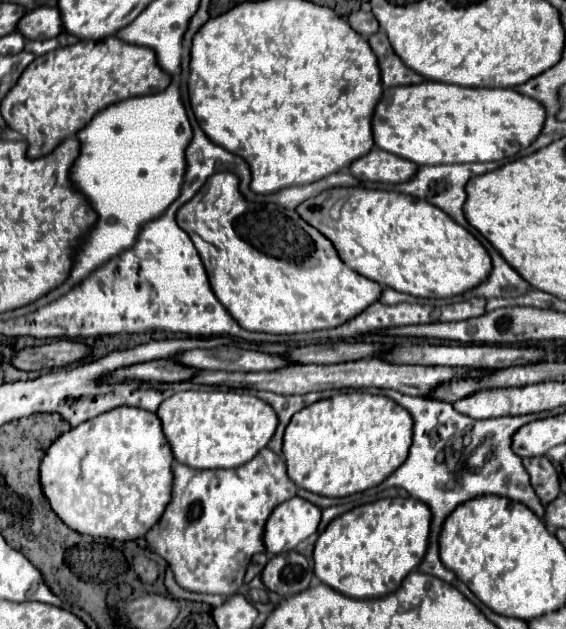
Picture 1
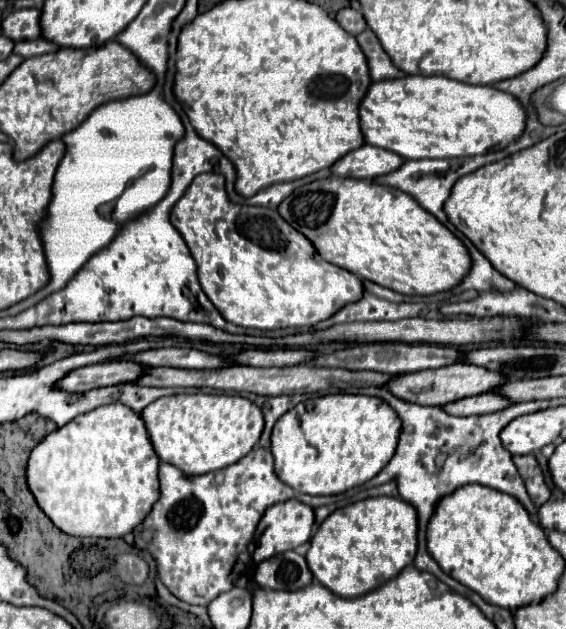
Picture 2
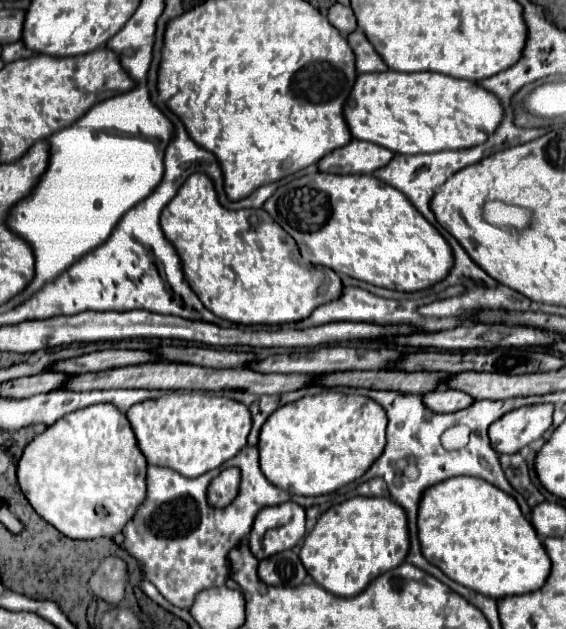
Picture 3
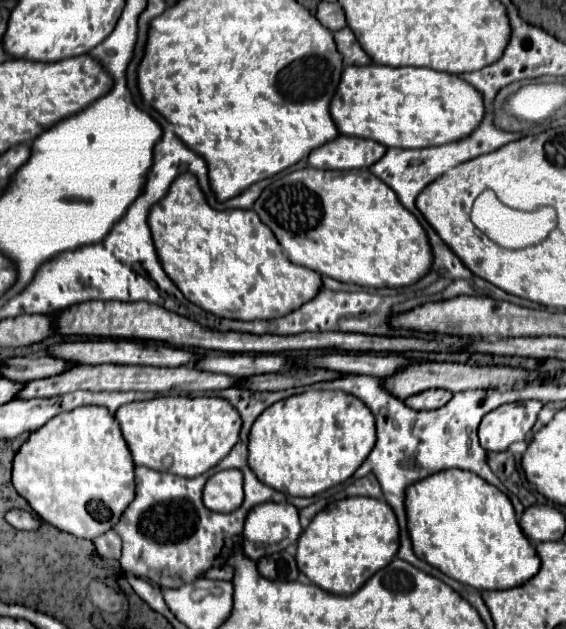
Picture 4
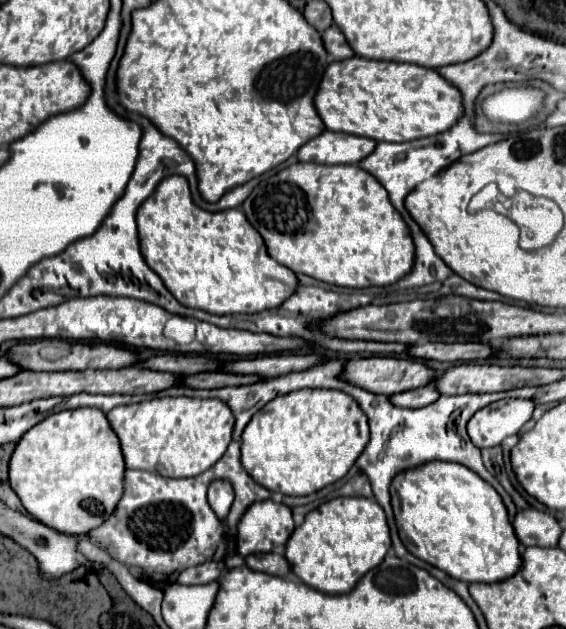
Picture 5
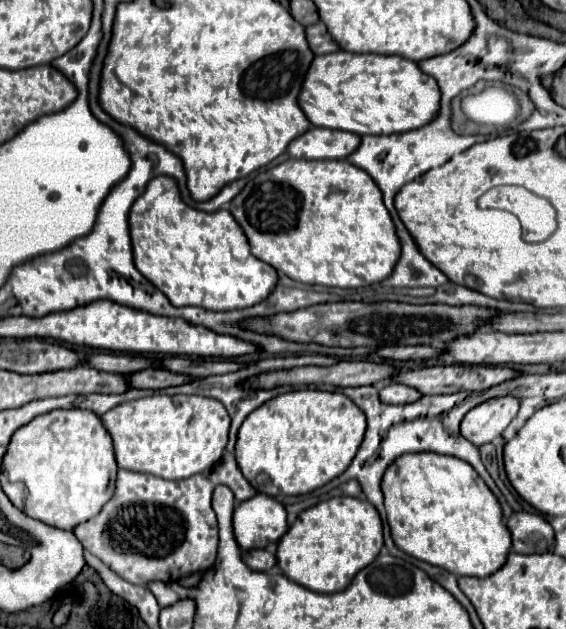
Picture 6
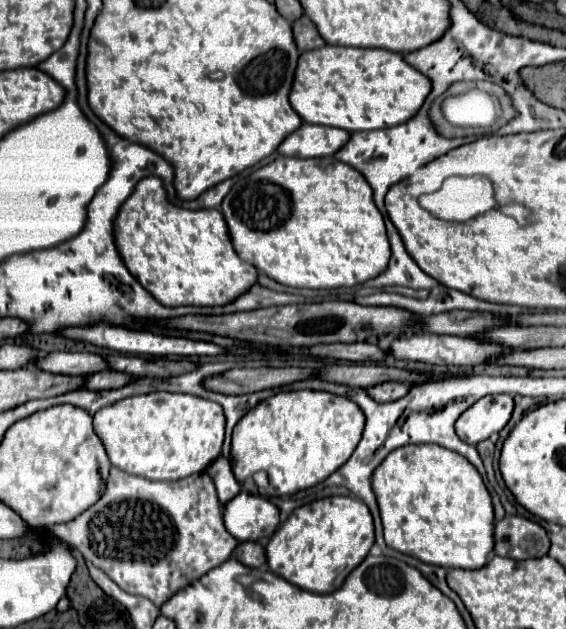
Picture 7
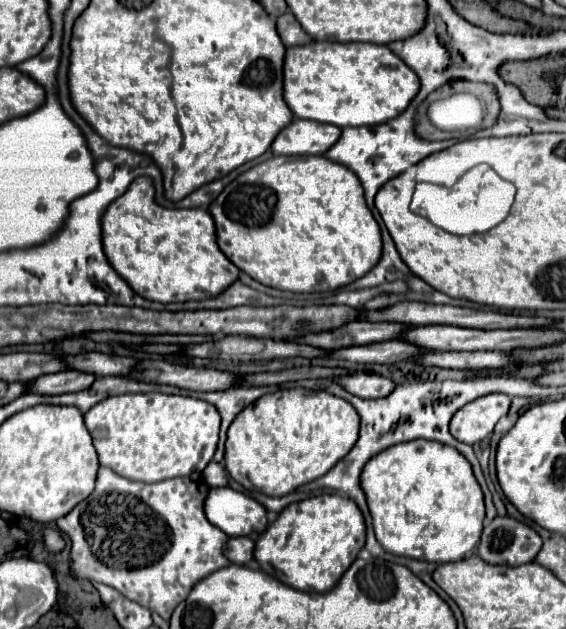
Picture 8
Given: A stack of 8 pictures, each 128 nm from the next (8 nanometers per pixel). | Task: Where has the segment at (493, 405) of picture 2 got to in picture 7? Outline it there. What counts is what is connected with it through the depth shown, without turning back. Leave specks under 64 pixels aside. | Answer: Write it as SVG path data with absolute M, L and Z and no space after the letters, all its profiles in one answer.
M382 382L382 384L368 388L366 392L376 402L392 402L392 400L398 400L404 394L408 394L408 386L402 382Z

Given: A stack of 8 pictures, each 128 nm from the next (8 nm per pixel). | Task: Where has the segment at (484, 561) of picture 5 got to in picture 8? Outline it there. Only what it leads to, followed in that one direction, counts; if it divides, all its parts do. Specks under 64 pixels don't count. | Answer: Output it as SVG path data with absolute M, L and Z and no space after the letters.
M432 440L394 444L372 456L360 476L380 546L396 556L456 562L472 554L482 532L484 496L468 460L452 446Z

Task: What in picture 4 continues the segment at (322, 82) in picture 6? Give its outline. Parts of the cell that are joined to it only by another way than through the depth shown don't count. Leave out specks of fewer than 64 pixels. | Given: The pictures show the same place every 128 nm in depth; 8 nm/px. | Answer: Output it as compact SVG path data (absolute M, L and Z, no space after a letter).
M366 64L366 66L344 68L340 84L330 100L330 116L340 134L376 140L388 148L426 148L426 146L456 142L468 136L474 128L478 128L484 116L484 104L480 92L476 92L476 88L468 86L456 74L436 72L430 68L414 68L414 66L392 68L380 64Z

